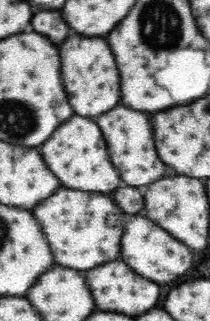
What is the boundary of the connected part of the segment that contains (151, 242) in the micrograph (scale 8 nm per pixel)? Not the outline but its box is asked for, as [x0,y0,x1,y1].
[122,215,194,283]

